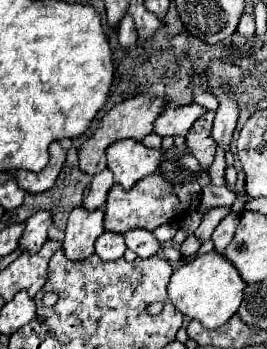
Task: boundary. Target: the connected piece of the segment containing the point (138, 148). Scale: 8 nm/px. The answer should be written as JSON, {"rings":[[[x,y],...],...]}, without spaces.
{"rings":[[[118,140],[106,150],[108,168],[114,174],[114,182],[124,190],[130,190],[138,180],[156,172],[162,162],[160,150],[150,150],[138,140]]]}

